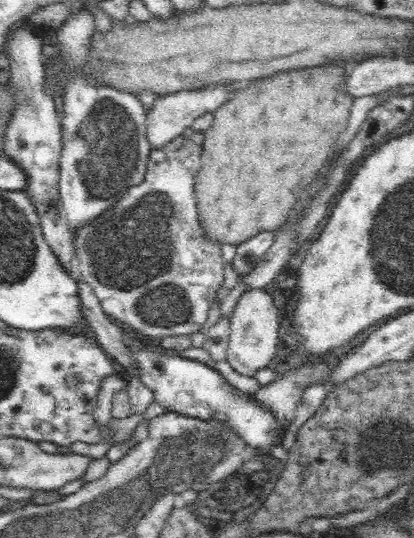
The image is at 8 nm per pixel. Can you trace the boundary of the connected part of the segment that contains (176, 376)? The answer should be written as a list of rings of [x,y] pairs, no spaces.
[[[133,349],[134,356],[140,364],[140,377],[144,384],[150,386],[155,393],[155,401],[168,410],[180,411],[184,415],[201,416],[210,419],[211,416],[232,420],[232,424],[252,444],[268,444],[275,437],[274,416],[262,411],[256,405],[243,399],[234,398],[234,387],[212,367],[198,361],[164,354],[150,354],[146,350]]]

